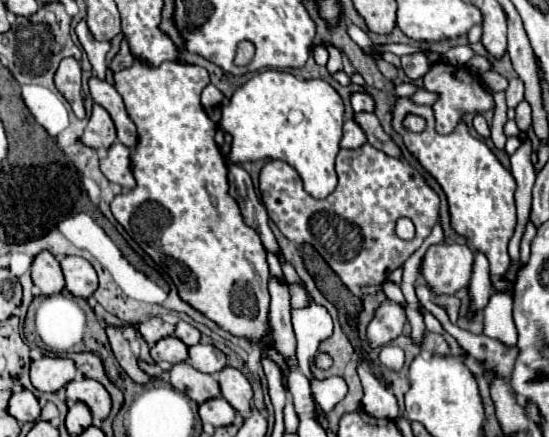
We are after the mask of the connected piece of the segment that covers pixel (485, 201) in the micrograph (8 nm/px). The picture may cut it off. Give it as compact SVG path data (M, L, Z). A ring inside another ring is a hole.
M397 97L393 103L393 117L391 117L393 129L401 135L407 151L421 163L421 167L441 185L445 191L447 203L449 203L449 215L451 215L451 227L463 235L467 241L471 241L471 247L483 253L489 261L489 275L493 281L497 281L509 267L509 255L507 255L507 243L515 229L515 183L513 175L497 161L497 157L489 151L489 147L471 137L469 127L465 121L459 121L459 125L453 129L451 135L439 135L435 131L435 117L433 107L429 105L417 105L411 97ZM407 113L415 113L427 119L427 127L421 133L405 131L401 121Z

